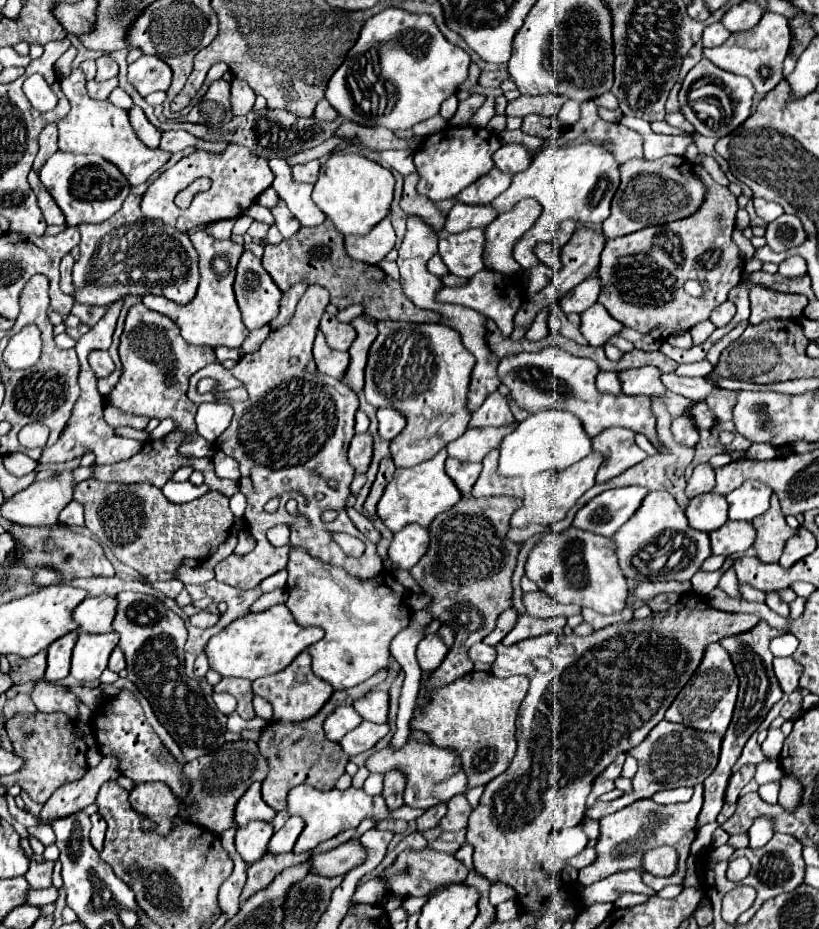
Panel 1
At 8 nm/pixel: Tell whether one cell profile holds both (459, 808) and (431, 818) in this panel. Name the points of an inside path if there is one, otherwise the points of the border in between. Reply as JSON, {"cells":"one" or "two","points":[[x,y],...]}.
{"cells":"two","points":[[439,825],[440,821],[444,818],[444,815],[447,813],[447,804]]}

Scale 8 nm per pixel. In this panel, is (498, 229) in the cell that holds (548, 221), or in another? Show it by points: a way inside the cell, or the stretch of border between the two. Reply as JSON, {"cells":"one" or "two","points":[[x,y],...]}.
{"cells":"two","points":[[499,214],[510,211],[518,201],[525,198],[535,199],[542,205],[540,217],[536,219],[534,226],[515,244],[513,255]]}

